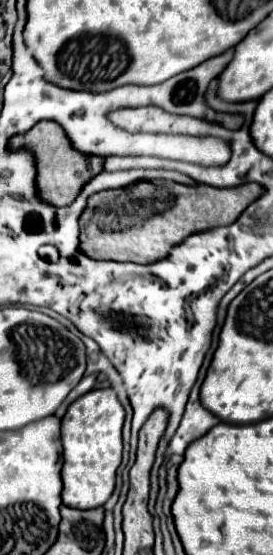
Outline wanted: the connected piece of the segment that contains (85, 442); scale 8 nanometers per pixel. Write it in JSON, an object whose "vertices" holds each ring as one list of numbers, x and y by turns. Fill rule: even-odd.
{"vertices":[[92,389,86,395,78,397,66,411,62,419,62,447,64,447,64,465,62,465,62,503,74,509,96,509,102,507,114,491,116,469,122,461,122,425,124,409,112,389]]}

